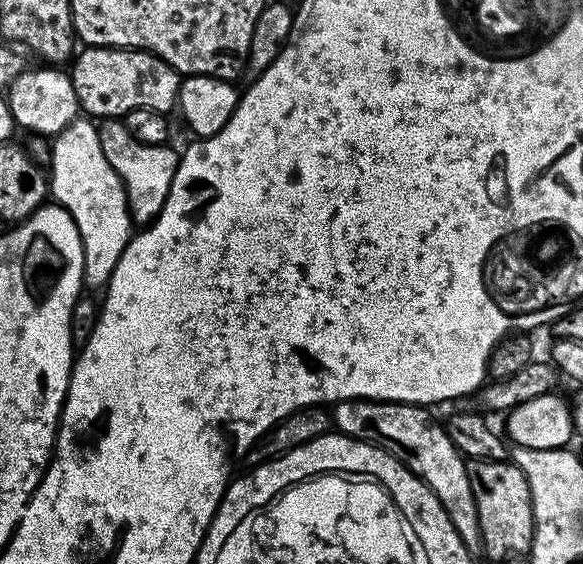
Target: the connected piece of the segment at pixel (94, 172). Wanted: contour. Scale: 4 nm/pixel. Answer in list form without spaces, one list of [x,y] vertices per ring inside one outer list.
[[[79,116],[68,128],[53,135],[48,146],[48,190],[53,201],[63,206],[72,216],[80,232],[84,248],[83,283],[87,287],[105,287],[116,268],[116,260],[124,252],[132,237],[130,205],[126,199],[126,189],[116,176],[112,164],[100,149],[97,125],[89,117]]]

